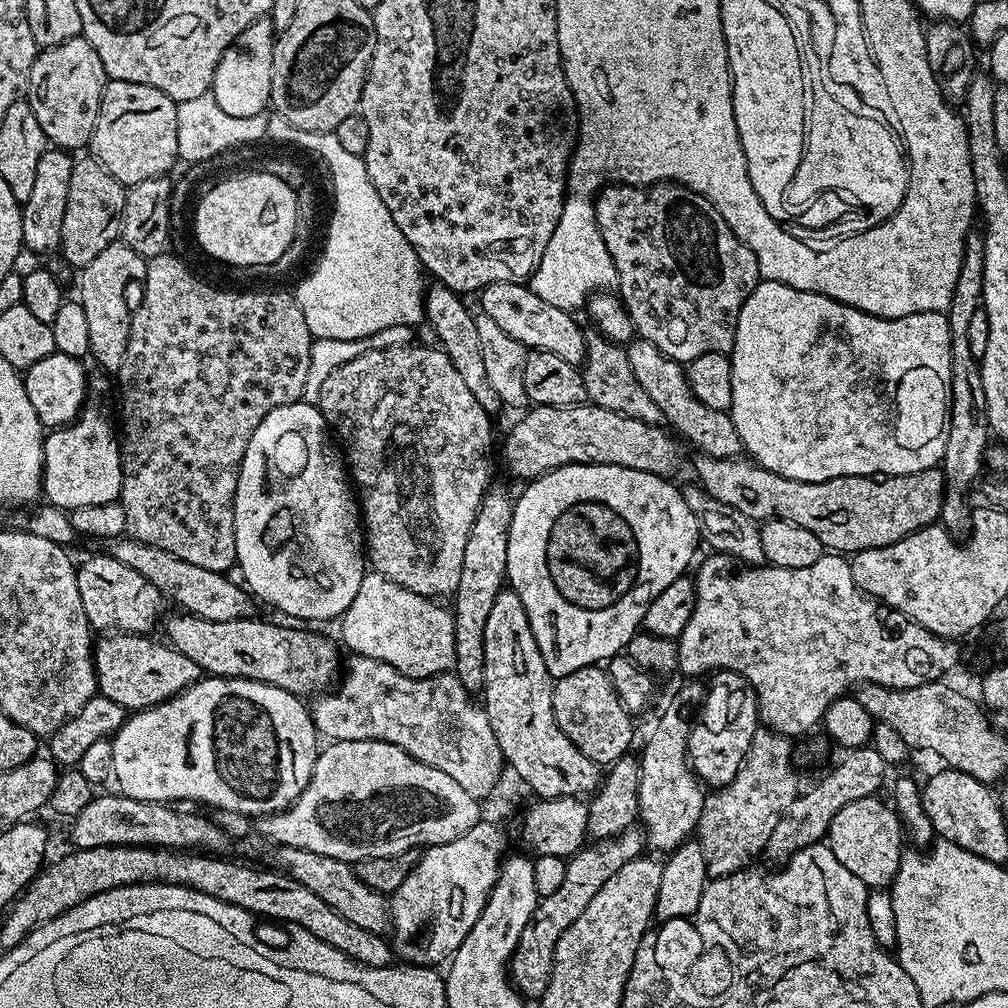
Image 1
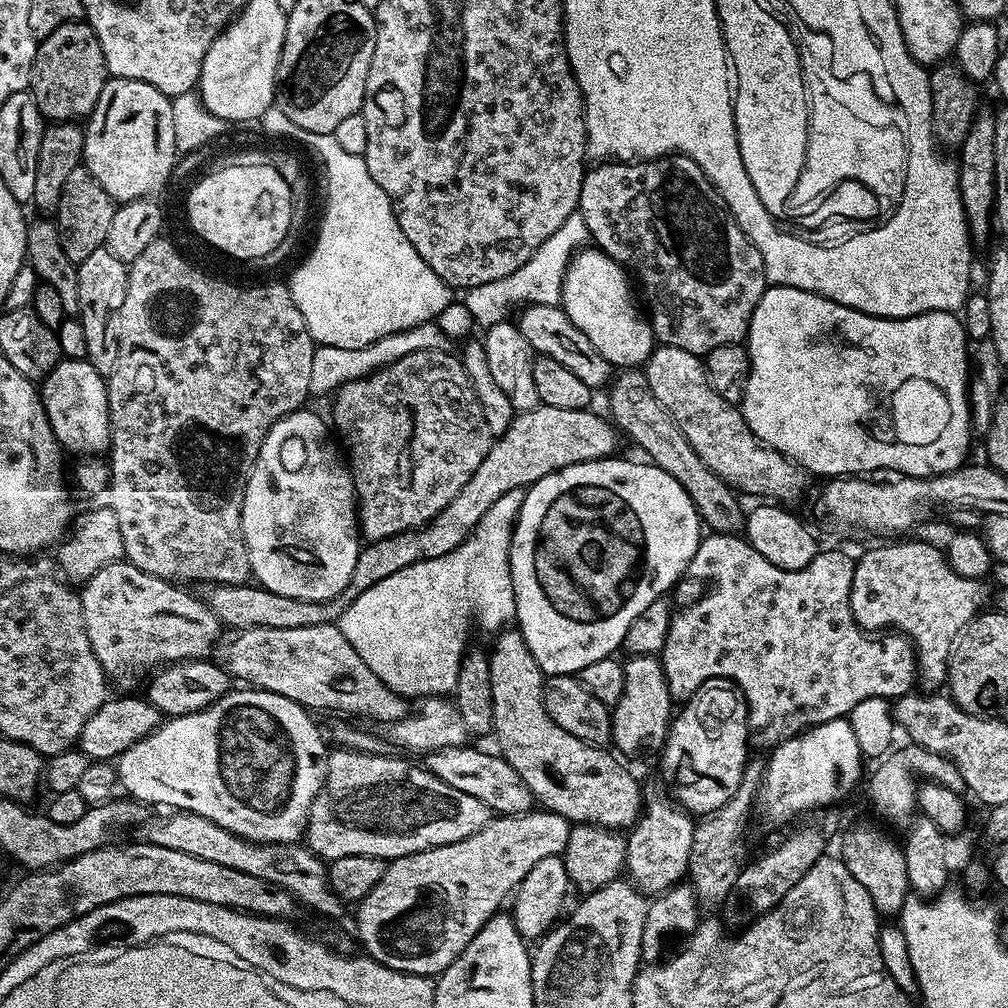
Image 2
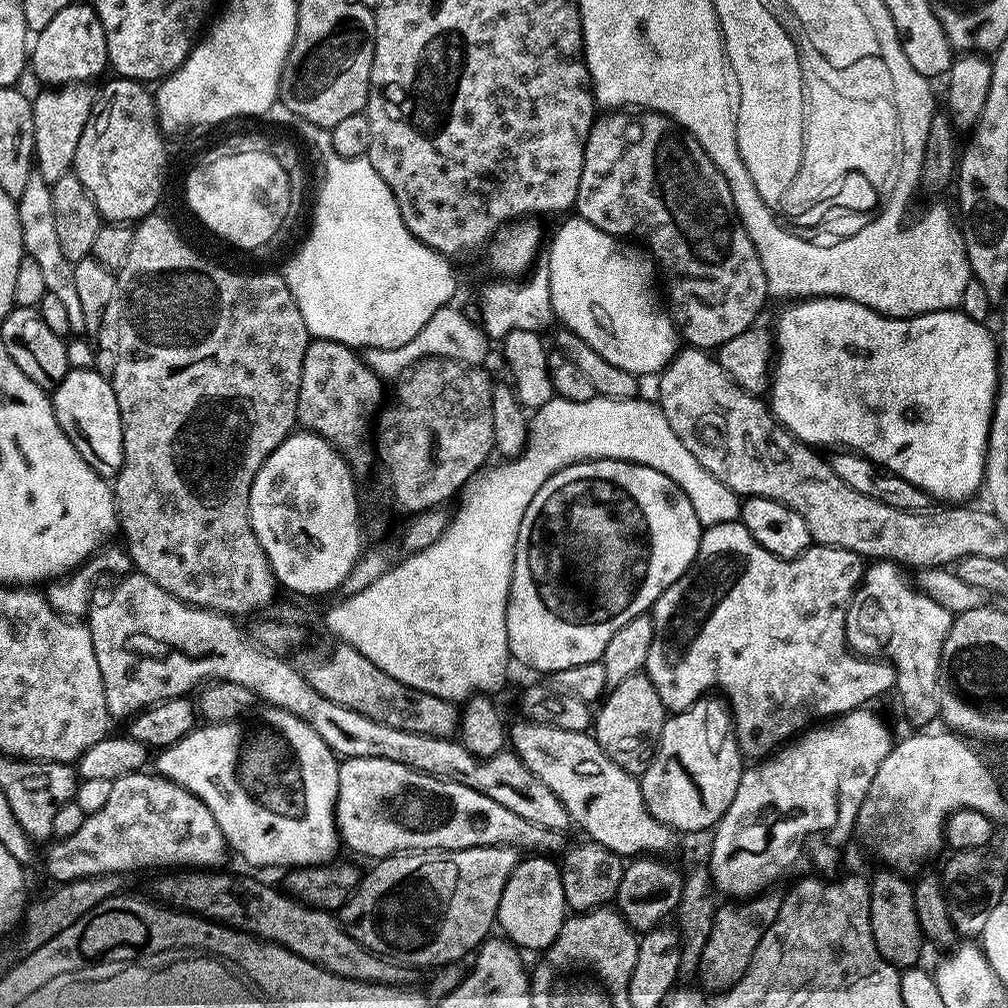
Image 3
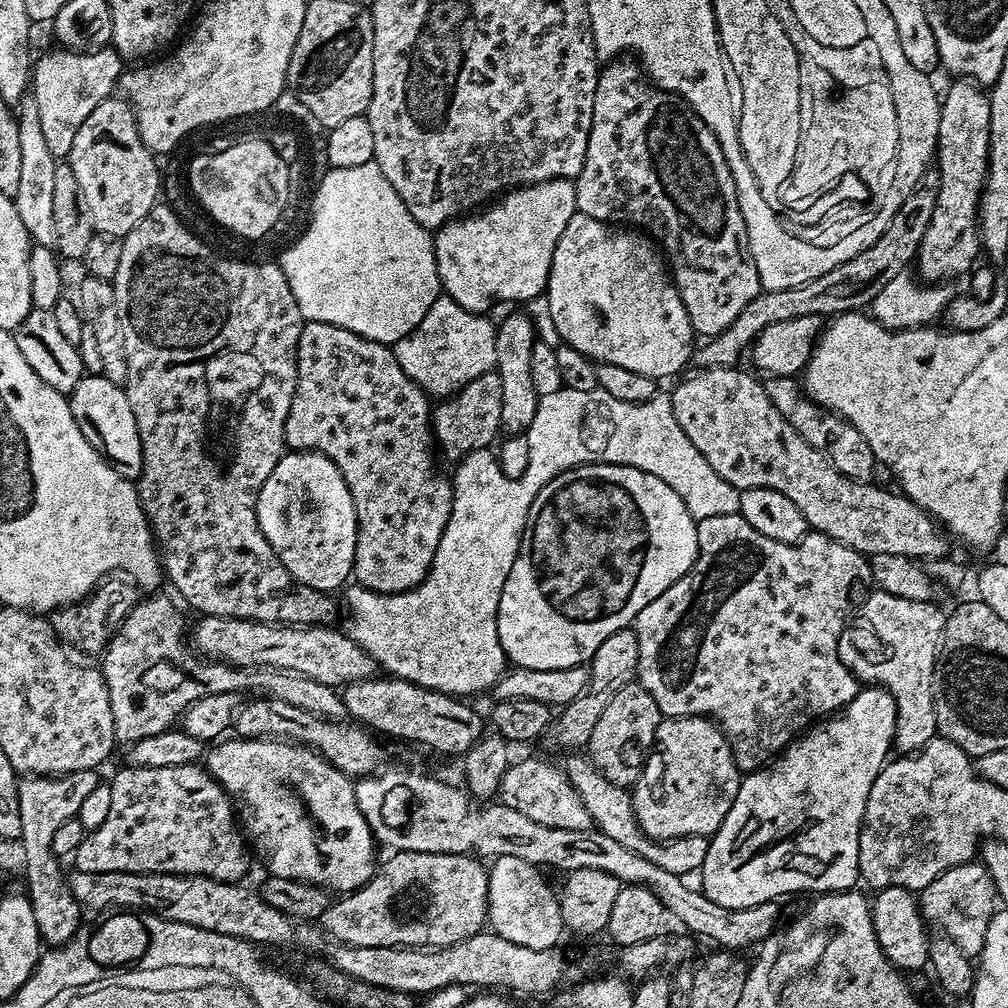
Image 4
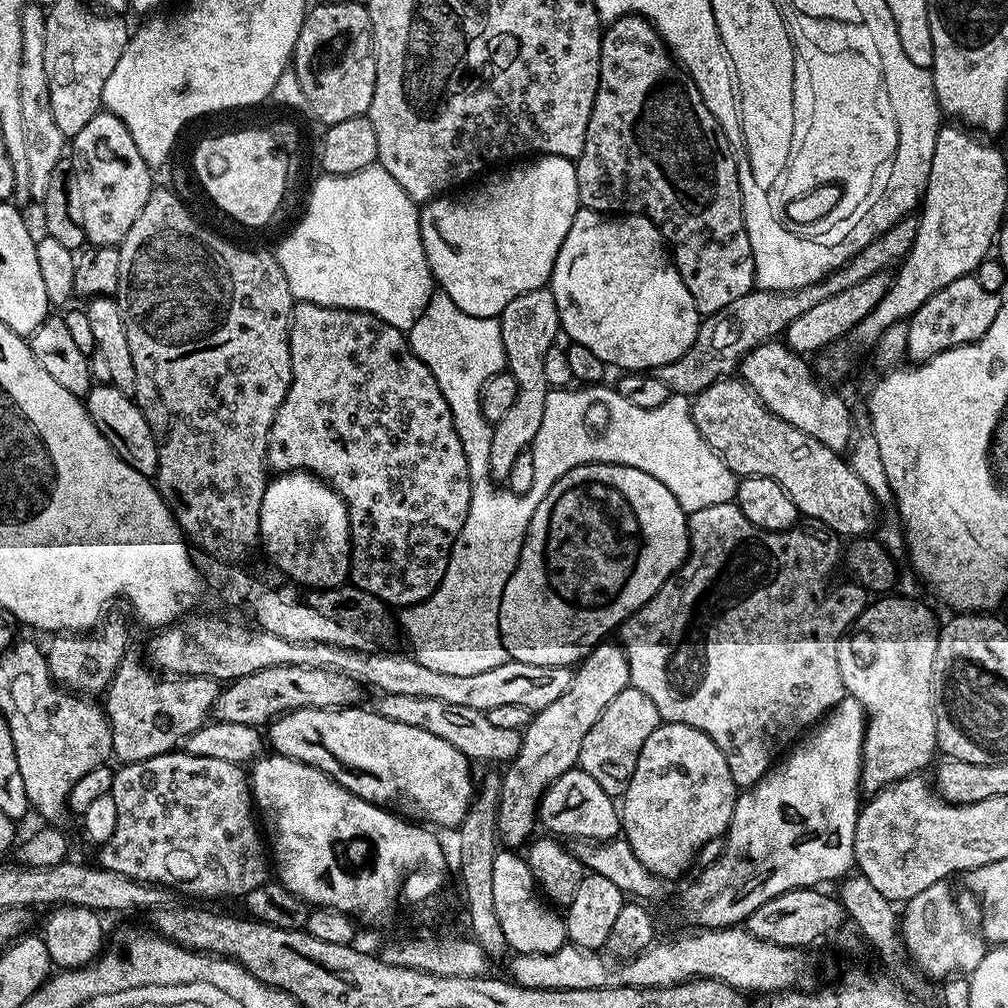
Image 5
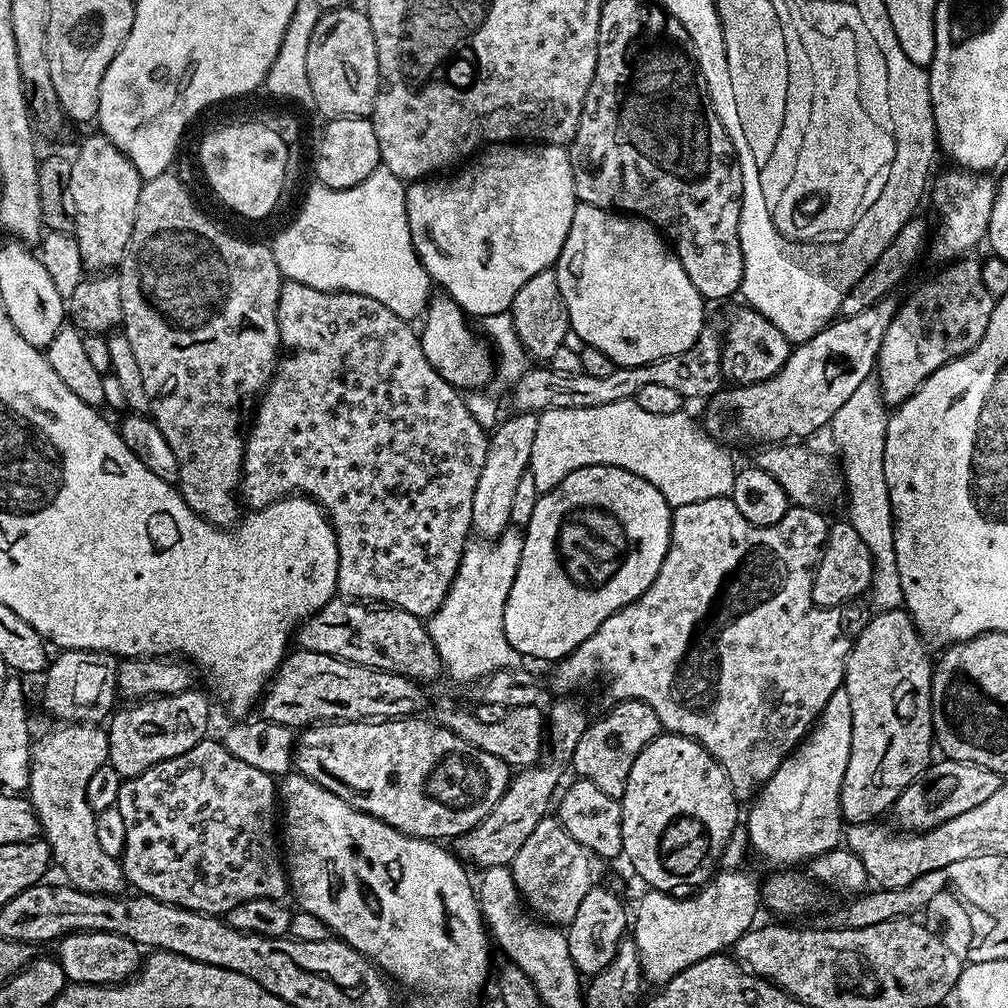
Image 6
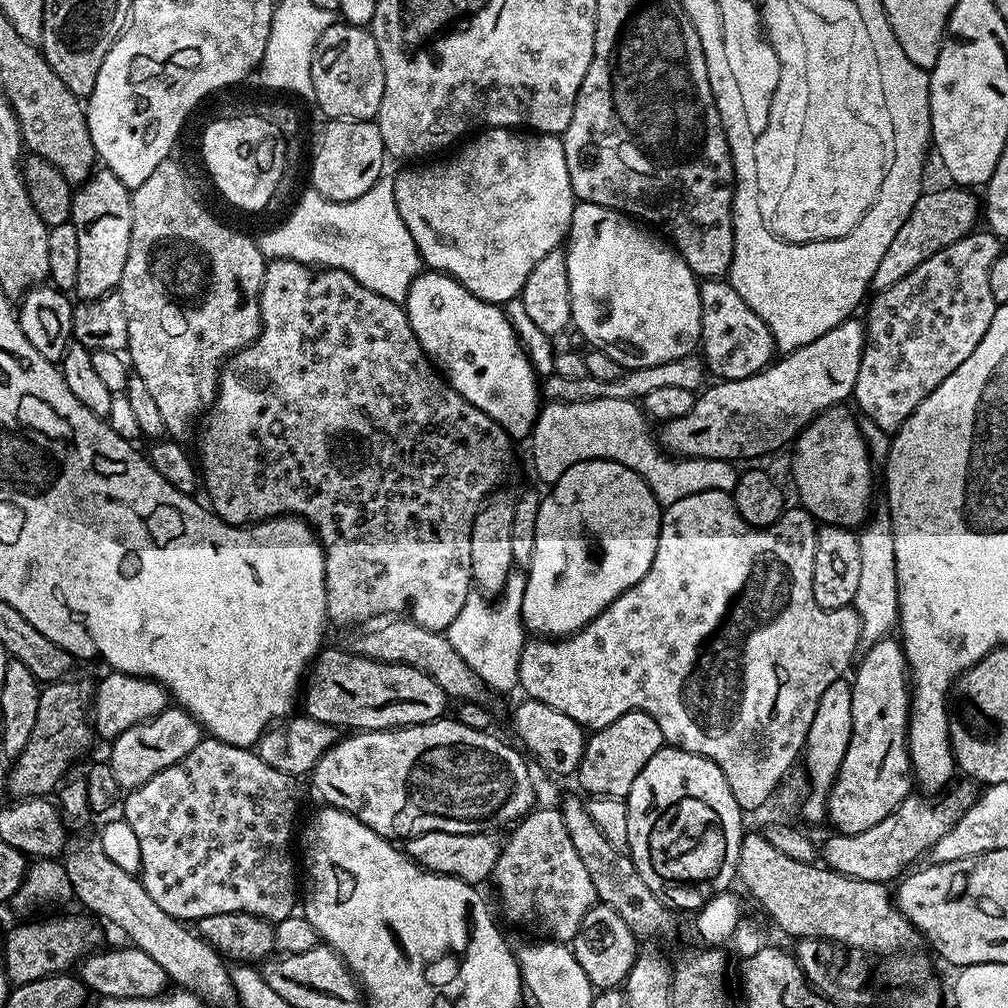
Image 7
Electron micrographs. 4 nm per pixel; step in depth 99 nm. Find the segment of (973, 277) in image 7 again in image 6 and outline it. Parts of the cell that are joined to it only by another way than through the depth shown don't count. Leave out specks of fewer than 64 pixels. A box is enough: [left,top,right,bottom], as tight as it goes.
[874,259,994,406]

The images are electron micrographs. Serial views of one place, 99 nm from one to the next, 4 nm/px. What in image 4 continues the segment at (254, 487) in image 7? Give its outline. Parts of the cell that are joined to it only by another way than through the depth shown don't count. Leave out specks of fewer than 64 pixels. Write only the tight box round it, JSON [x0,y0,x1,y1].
[284,320,452,594]

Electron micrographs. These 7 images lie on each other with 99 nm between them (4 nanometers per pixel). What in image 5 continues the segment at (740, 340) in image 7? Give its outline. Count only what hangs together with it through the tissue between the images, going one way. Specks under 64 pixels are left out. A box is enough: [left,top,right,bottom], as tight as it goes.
[738,339,854,454]

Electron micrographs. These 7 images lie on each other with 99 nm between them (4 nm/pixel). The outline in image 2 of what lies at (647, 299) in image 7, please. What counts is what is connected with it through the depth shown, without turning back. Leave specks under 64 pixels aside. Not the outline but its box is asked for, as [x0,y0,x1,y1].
[560,246,658,370]

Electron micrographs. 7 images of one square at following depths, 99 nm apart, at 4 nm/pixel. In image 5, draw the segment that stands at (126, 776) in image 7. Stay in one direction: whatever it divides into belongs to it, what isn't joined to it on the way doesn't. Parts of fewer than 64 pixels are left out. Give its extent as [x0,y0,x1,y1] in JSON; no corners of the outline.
[102,655,222,764]

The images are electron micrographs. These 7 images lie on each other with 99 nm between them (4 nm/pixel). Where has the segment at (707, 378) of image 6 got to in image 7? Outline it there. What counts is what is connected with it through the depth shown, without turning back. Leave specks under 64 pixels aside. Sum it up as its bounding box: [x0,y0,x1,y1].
[542,355,706,404]

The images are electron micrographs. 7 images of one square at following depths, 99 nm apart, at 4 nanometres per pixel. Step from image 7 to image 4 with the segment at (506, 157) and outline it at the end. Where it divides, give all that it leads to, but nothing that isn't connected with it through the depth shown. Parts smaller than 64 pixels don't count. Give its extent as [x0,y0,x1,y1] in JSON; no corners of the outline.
[432,180,576,314]

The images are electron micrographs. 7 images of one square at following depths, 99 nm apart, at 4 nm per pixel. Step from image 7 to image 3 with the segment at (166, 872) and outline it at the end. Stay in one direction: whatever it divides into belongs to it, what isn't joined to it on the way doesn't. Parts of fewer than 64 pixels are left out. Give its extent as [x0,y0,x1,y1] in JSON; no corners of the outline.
[44,770,228,881]

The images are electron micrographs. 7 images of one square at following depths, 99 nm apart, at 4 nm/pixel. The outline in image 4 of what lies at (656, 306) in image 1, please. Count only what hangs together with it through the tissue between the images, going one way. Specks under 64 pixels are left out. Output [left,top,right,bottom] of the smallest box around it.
[574,59,762,337]

